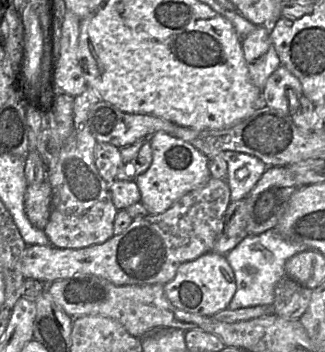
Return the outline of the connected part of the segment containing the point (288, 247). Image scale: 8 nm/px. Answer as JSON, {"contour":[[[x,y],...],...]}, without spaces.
{"contour":[[[270,229],[258,235],[248,235],[225,256],[236,279],[237,289],[227,309],[236,310],[274,302],[276,283],[286,276],[285,263],[293,255],[308,250],[304,244],[285,239],[278,230]]]}

